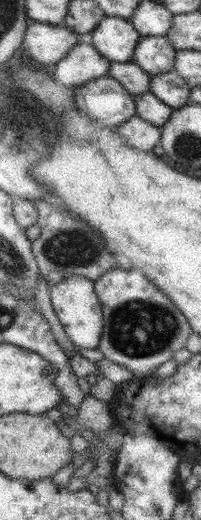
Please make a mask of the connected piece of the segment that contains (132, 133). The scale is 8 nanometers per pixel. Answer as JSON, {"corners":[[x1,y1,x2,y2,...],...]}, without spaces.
{"corners":[[135,114,127,121,120,123,115,131,128,146,141,151,151,151,161,137,161,127,154,126]]}

